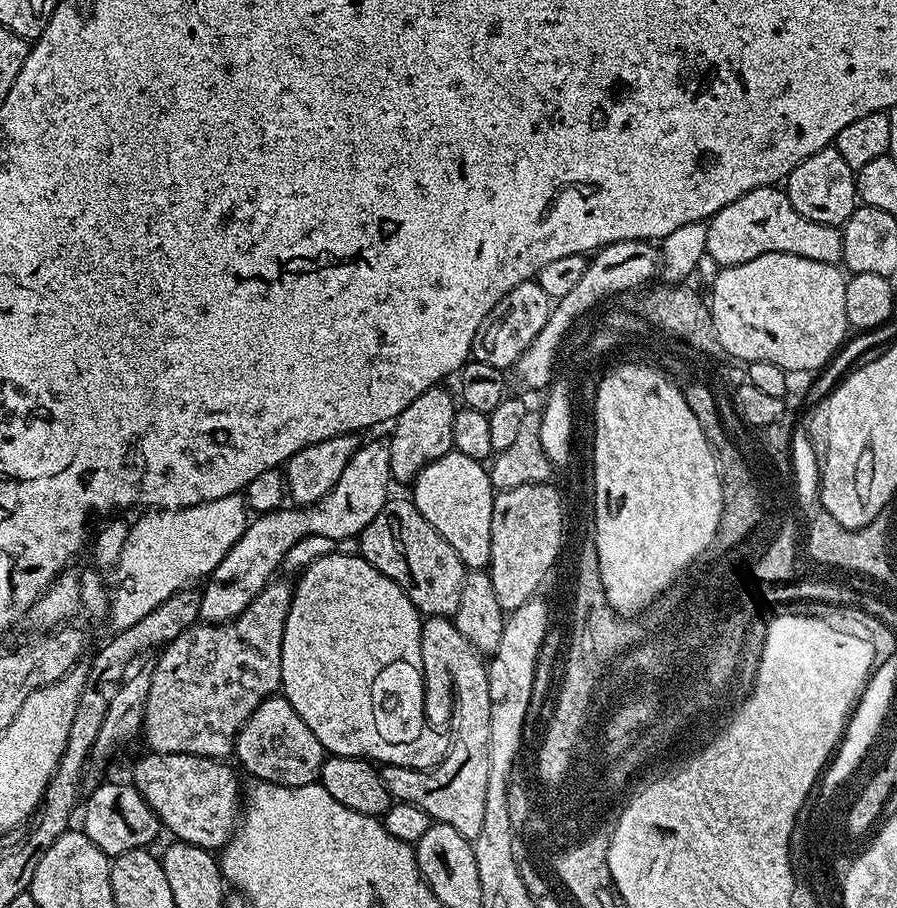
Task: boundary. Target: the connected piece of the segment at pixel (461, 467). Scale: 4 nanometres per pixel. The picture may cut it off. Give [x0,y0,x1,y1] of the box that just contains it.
[410,451,494,570]

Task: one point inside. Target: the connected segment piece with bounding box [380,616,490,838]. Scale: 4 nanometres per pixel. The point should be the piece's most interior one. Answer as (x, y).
(453, 793)

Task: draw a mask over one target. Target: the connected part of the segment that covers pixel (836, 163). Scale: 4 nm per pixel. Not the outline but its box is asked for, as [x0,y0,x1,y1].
[786,146,858,226]

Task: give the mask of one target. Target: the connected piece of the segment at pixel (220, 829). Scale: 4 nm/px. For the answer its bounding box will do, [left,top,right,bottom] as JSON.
[130,751,242,850]

